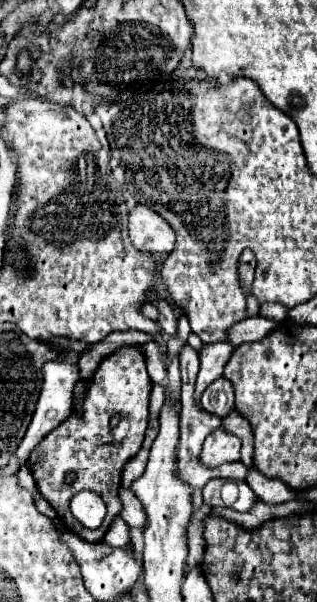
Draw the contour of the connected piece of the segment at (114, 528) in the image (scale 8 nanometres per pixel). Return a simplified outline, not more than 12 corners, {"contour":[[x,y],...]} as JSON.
{"contour":[[115,517],[105,543],[113,547],[129,545],[129,527],[121,517]]}

